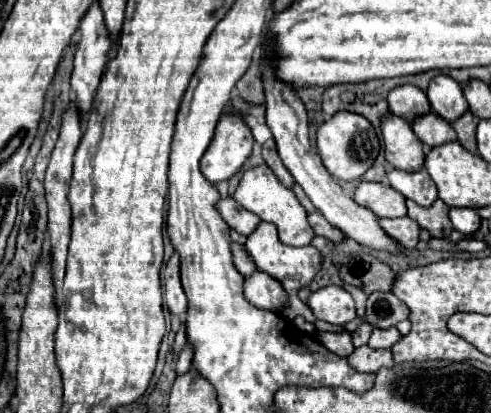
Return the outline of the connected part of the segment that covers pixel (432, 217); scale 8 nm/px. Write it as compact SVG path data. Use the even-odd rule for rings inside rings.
M407 199L409 217L417 221L423 229L431 233L431 237L449 237L453 231L453 225L449 221L449 207L443 205L443 201L435 201L431 207L419 207L415 201Z

